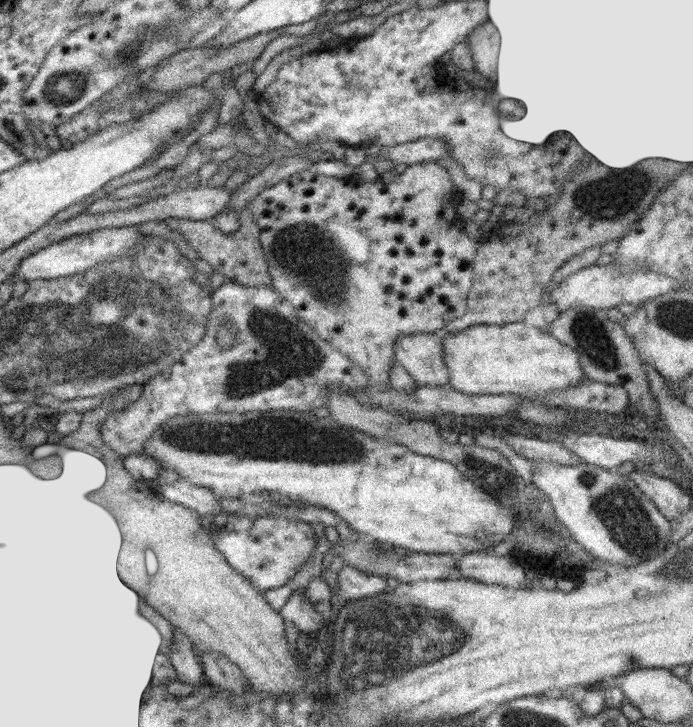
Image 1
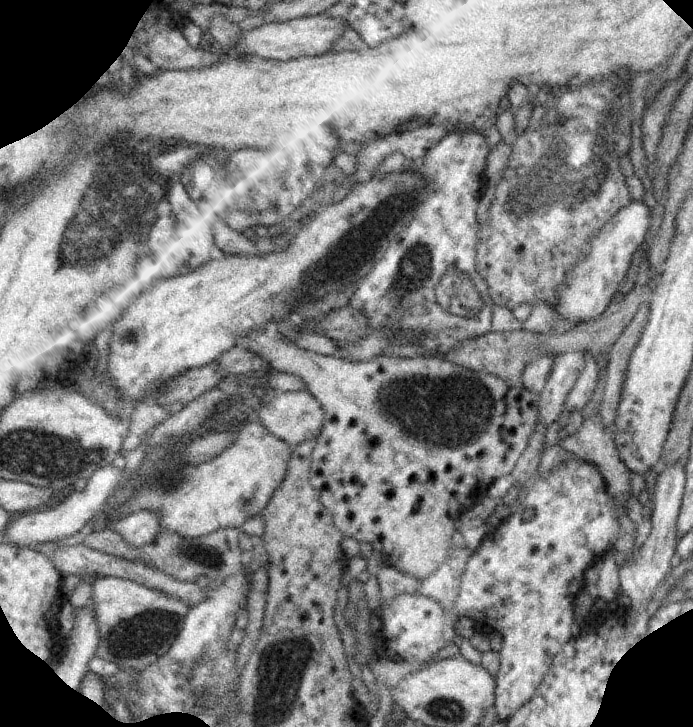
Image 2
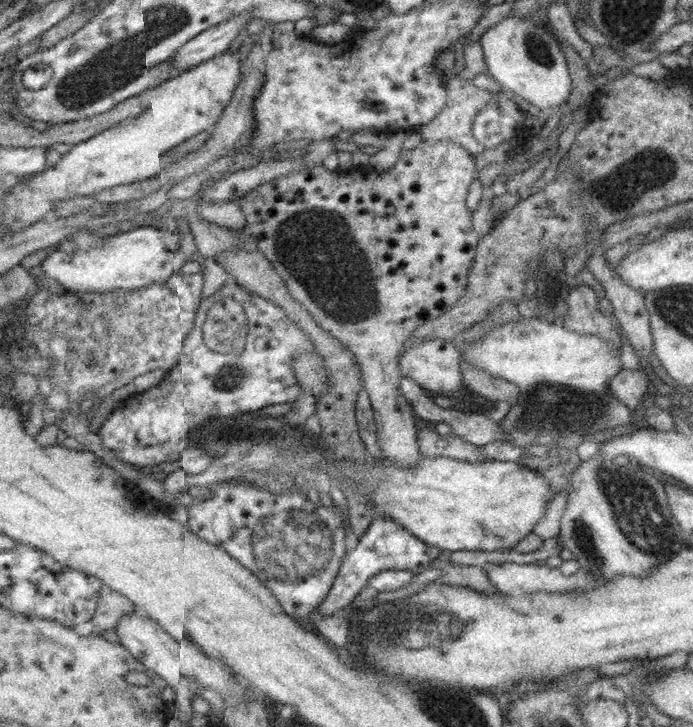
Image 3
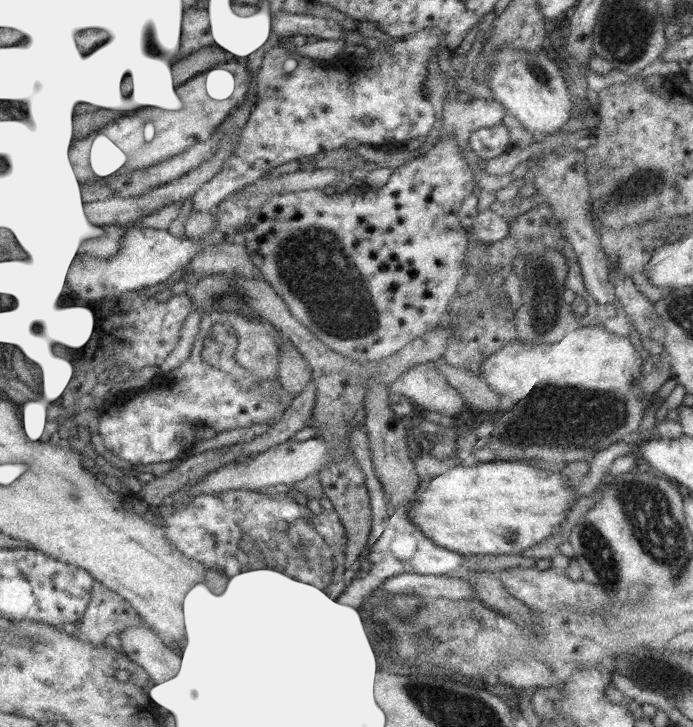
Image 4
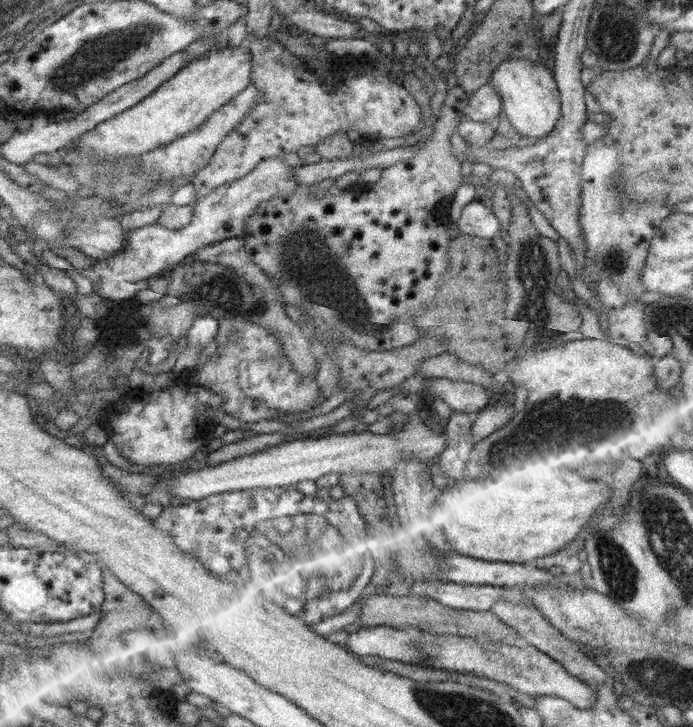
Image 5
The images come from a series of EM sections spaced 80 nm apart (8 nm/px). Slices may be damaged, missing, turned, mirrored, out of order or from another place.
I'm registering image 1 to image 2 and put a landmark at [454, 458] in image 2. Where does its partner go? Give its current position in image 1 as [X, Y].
[345, 222]

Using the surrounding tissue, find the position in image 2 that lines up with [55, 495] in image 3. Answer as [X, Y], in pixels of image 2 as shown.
[468, 66]

